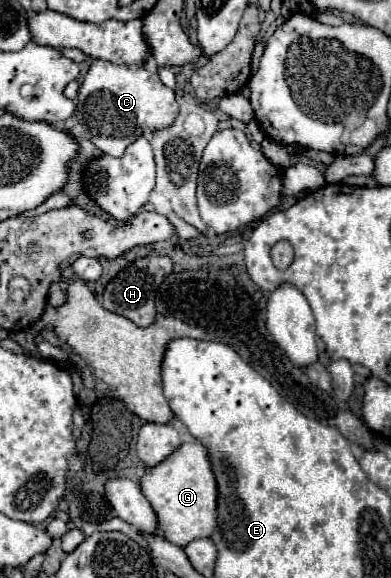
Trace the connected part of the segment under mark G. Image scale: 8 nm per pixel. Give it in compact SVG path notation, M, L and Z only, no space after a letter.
M181 444L159 466L147 468L139 484L157 514L157 524L161 532L171 544L187 546L191 540L209 538L213 534L217 526L217 486L203 444Z

